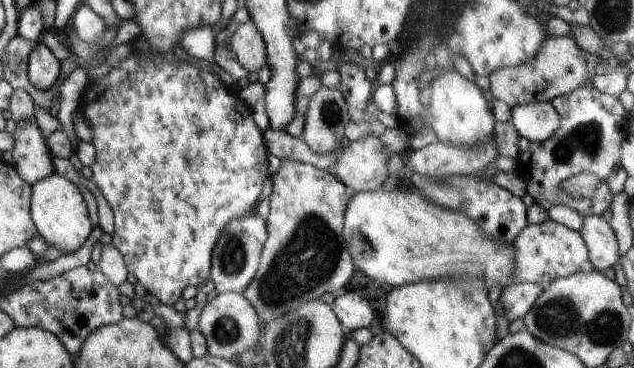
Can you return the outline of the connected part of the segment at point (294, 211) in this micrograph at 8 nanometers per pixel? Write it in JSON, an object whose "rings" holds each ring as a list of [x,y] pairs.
{"rings":[[[286,159],[281,161],[283,165],[273,176],[270,210],[268,218],[265,219],[267,239],[262,249],[258,272],[243,292],[244,298],[257,312],[262,328],[307,302],[320,299],[326,292],[348,289],[356,269],[343,235],[345,212],[349,201],[346,194],[348,187],[334,174],[311,164]]]}

